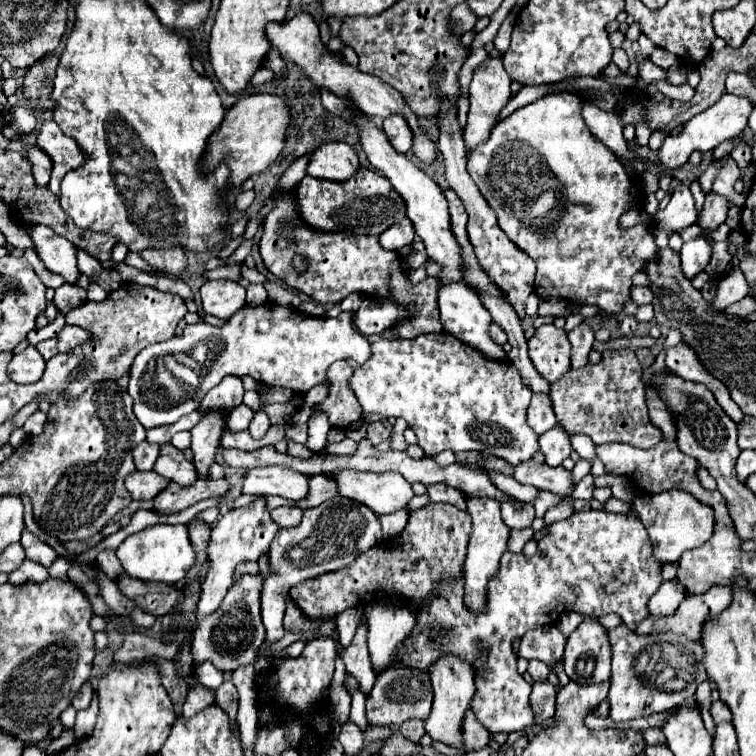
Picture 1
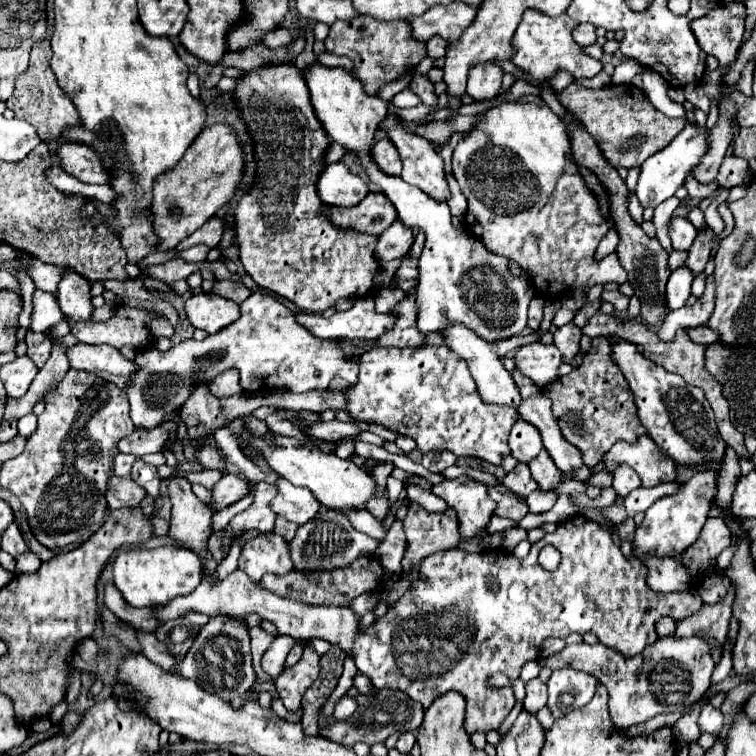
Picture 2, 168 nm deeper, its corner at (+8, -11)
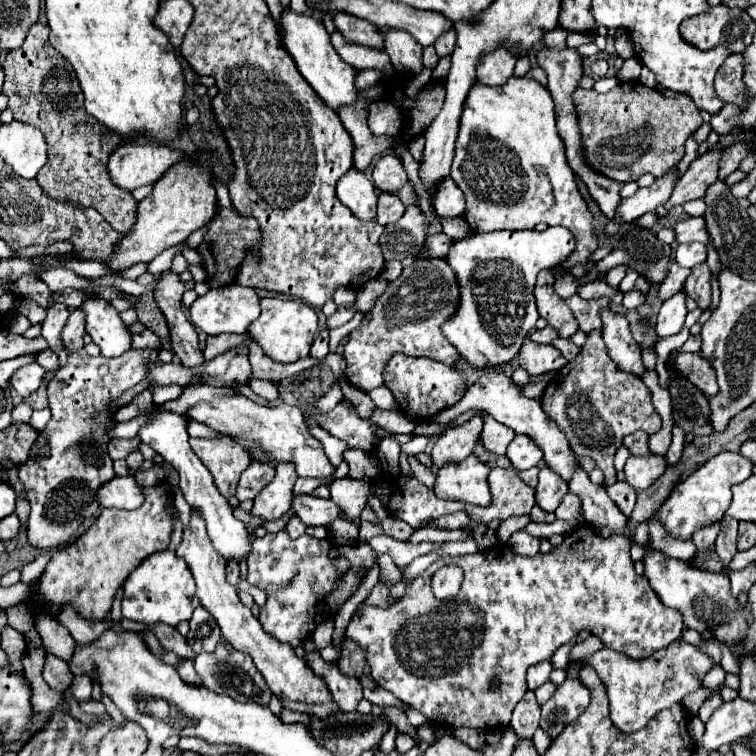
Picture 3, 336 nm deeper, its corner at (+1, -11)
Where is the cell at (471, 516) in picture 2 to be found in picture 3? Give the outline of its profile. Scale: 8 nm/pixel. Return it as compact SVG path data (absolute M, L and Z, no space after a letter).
M468 455L460 463L446 463L436 473L434 493L438 499L464 501L472 505L490 503L488 489L488 473L490 469L476 459L476 455Z

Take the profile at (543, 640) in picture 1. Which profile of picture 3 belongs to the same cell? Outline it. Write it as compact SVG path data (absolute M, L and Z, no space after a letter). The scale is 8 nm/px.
M676 639L674 643L670 643L670 647L664 647L662 651L656 651L646 659L630 659L624 653L610 651L604 647L598 653L590 655L584 663L596 669L602 683L606 683L610 719L624 733L640 731L656 713L660 713L666 707L672 707L674 703L680 703L686 693L702 685L704 675L712 669L710 657L706 657L694 645L688 645L680 639Z

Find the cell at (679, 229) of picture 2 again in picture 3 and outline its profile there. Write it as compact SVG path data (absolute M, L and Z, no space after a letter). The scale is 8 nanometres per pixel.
M688 243L676 249L676 263L686 269L694 269L706 261L706 245L704 243Z

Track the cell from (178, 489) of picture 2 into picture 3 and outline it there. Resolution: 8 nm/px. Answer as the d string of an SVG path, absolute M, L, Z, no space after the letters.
M194 513L190 519L190 525L184 531L184 537L176 549L176 555L180 559L184 559L186 565L190 567L194 581L196 581L196 595L198 595L202 607L206 607L212 613L212 617L218 621L226 643L230 643L234 649L244 651L252 657L256 669L262 673L272 695L276 695L286 709L306 713L316 719L328 719L340 711L336 701L330 695L326 681L322 677L314 675L308 669L308 665L304 663L304 659L296 657L294 649L288 643L280 643L278 639L268 637L264 633L260 621L252 615L252 611L240 603L240 599L236 595L236 587L226 583L226 563L222 563L222 559L218 559L218 553L214 551L214 545L210 543L210 539L206 535L206 523L202 523L202 519L198 519L198 515L194 515Z

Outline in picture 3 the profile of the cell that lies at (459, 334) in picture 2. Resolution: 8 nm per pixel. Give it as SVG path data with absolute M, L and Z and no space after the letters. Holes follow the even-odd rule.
M486 369L482 373L482 377L478 379L478 383L472 385L466 391L466 395L454 407L440 411L440 415L434 415L430 419L430 423L446 425L446 423L450 423L452 419L456 419L458 415L462 415L470 409L484 409L488 415L492 415L496 421L512 427L516 433L528 435L542 449L546 467L550 467L558 477L562 477L566 483L570 483L574 471L580 467L580 461L574 457L574 451L570 449L570 443L568 443L566 435L562 435L558 425L552 419L546 417L546 413L542 411L542 407L536 399L522 397L522 391L510 383L510 379L502 373L502 369ZM470 393L480 393L480 395L470 395Z

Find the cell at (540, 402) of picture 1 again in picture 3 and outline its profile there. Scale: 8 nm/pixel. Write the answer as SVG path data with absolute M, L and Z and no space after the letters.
M516 435L514 441L508 445L506 455L508 455L510 463L514 465L514 469L518 469L518 471L530 469L542 461L542 451L538 451L538 447L534 447L534 443L530 443L530 439L526 439L526 435Z

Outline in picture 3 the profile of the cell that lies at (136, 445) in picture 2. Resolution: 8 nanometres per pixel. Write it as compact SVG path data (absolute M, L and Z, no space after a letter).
M110 439L108 441L108 455L112 459L126 459L126 455L132 451L132 449L138 449L138 443L140 439Z

